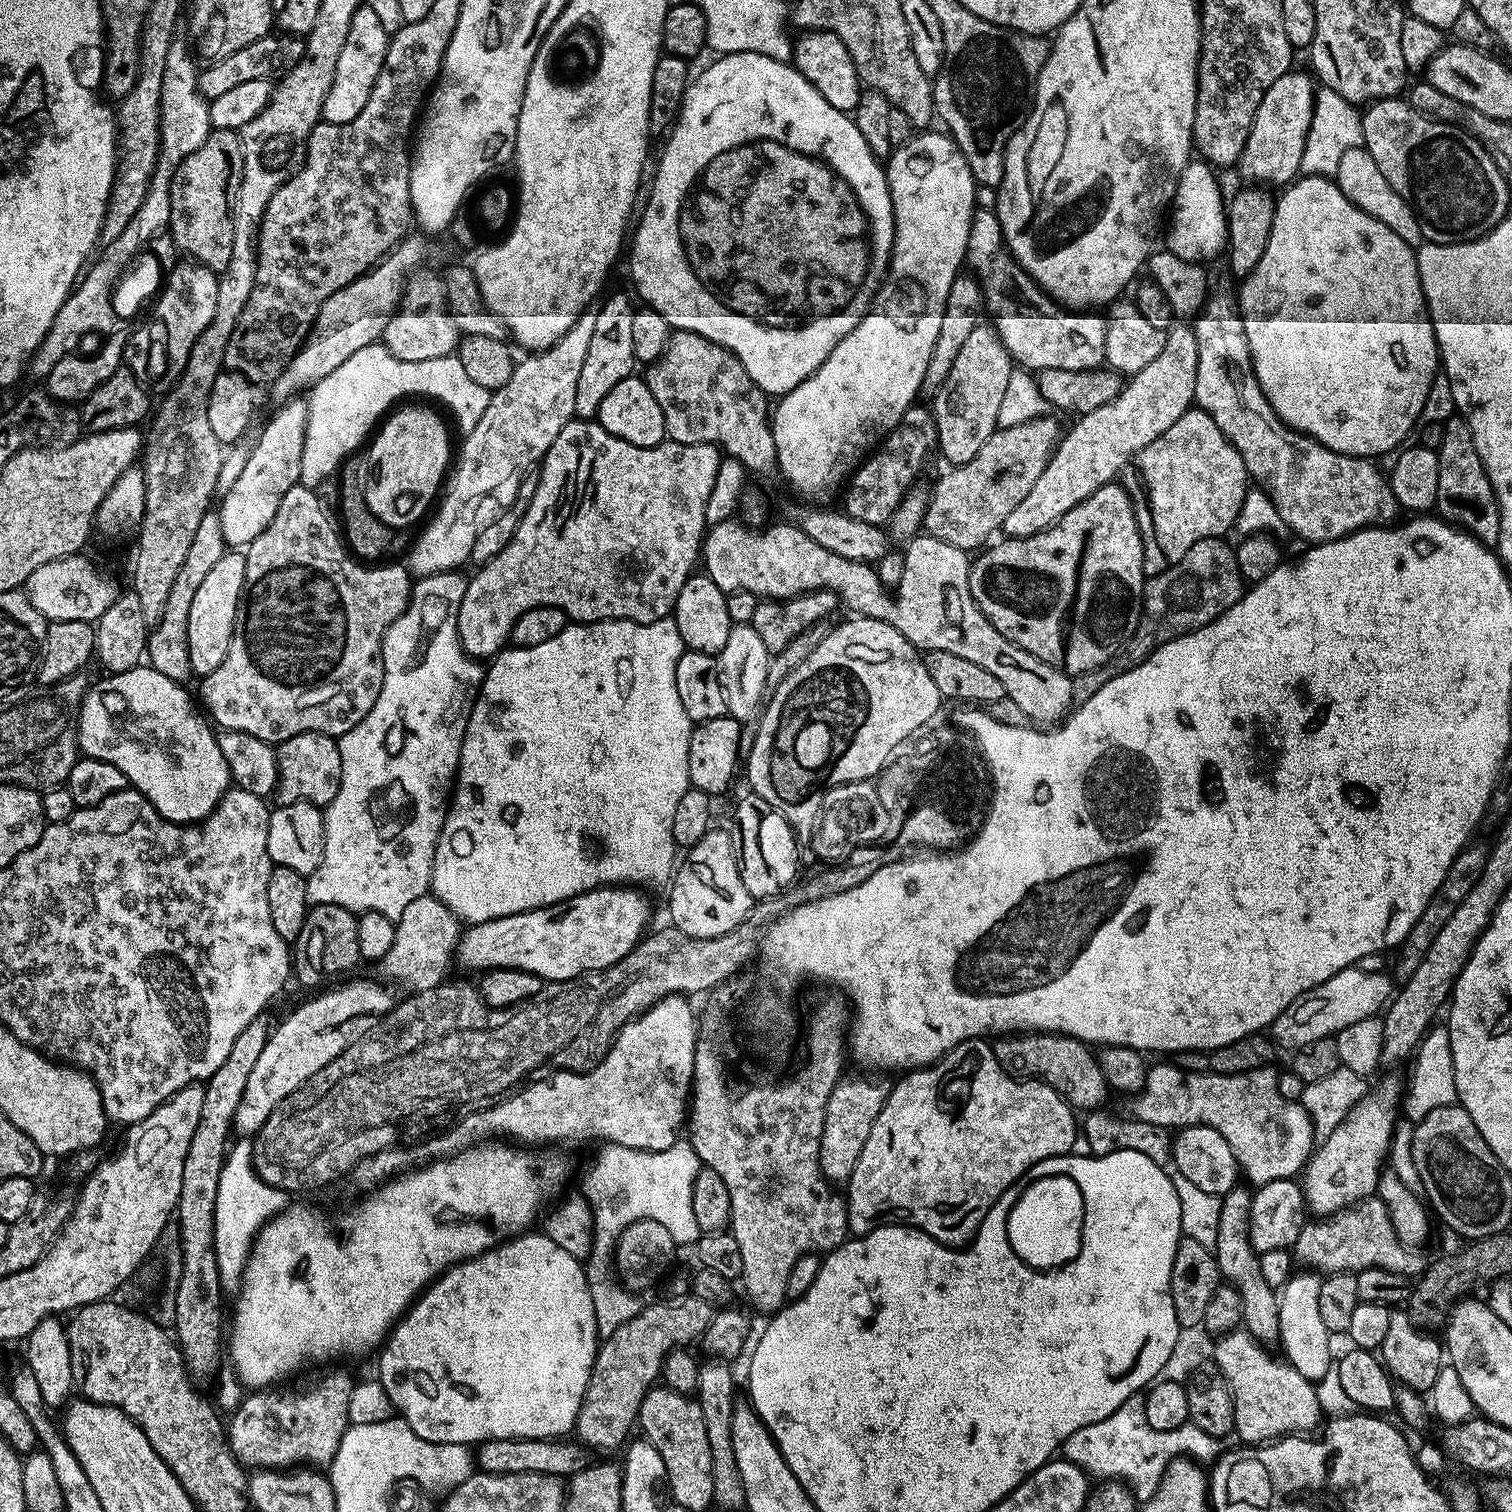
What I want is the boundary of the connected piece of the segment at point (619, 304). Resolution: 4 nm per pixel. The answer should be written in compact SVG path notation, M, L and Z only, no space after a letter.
M616 292L596 312L594 322L594 335L586 354L586 362L582 362L582 374L578 377L578 391L574 393L574 410L576 416L582 420L590 420L598 414L598 406L602 406L602 398L622 382L622 378L633 375L634 365L637 363L634 358L634 303L624 292Z

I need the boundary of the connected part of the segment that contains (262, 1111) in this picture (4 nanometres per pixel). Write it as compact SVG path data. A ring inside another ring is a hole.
M352 980L349 982L349 984L342 985L341 988L329 987L327 990L324 990L329 990L329 992L321 991L319 994L316 994L321 994L321 996L316 996L313 998L313 1000L308 1000L305 1002L305 1004L298 1005L297 1008L294 1009L293 1012L290 1013L289 1016L277 1026L277 1028L275 1025L275 1027L271 1029L268 1041L266 1042L266 1047L264 1047L262 1050L262 1054L259 1056L258 1062L254 1062L254 1070L252 1073L250 1073L250 1078L246 1081L246 1088L242 1090L242 1100L238 1102L238 1110L234 1110L232 1131L237 1137L255 1137L256 1133L259 1132L260 1127L262 1127L266 1122L266 1118L270 1118L272 1111L277 1108L284 1099L286 1099L290 1094L294 1094L294 1090L301 1088L310 1078L314 1078L314 1074L318 1074L318 1070L322 1070L322 1066L326 1066L330 1062L334 1062L334 1058L338 1058L338 1054L342 1054L342 1050L346 1050L350 1045L353 1044L353 1042L355 1042L355 1040L365 1036L365 1034L367 1034L367 1032L375 1026L377 1020L381 1020L382 1017L388 1015L388 1013L392 1011L394 1007L394 999L392 1000L391 990L393 991L393 989L391 987L385 986L383 983L380 984L375 984L375 982L372 980Z

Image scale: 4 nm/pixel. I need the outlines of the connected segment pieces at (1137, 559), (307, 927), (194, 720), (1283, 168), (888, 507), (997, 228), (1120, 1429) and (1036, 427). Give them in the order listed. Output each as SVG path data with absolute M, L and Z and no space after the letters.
M1113 482L1094 490L1086 502L1074 506L1064 515L1058 523L1052 524L1046 530L1042 530L1033 536L1017 536L1015 538L1001 539L1001 544L993 543L987 550L981 551L980 557L973 559L968 573L968 585L972 590L972 596L986 614L986 618L1000 631L1010 642L1017 644L1022 650L1034 654L1042 662L1052 664L1069 674L1092 672L1095 668L1101 668L1109 660L1115 660L1118 653L1127 645L1140 625L1140 611L1144 608L1144 586L1146 583L1146 565L1144 562L1144 539L1138 526L1136 507L1132 505L1132 497L1127 487L1123 488L1120 482Z
M333 904L311 905L306 914L306 922L302 922L302 930L290 952L290 968L294 980L304 988L319 989L329 983L327 980L331 976L340 976L360 963L357 913Z
M137 666L135 668L131 668L130 670L126 670L125 672L118 672L118 673L109 675L107 678L109 680L104 680L101 682L101 684L93 683L91 687L89 687L88 691L84 693L84 700L80 704L80 715L78 717L79 751L83 753L83 755L87 757L87 759L101 760L102 762L110 762L111 764L113 764L114 767L116 767L116 769L118 769L118 771L120 771L120 773L124 775L125 781L127 781L127 783L131 785L131 787L135 789L135 791L139 792L141 796L143 796L145 799L148 800L148 803L151 804L152 809L156 811L157 816L159 816L161 820L168 820L169 823L171 824L182 824L182 825L199 824L200 821L205 820L205 818L207 818L207 816L209 816L209 814L211 814L211 812L215 810L215 808L218 806L218 802L220 801L220 799L223 798L224 793L227 792L230 787L230 777L228 774L228 767L226 766L226 760L222 758L222 752L220 750L220 742L219 742L217 733L215 731L212 733L213 725L209 723L209 721L206 719L205 713L201 711L201 709L198 707L197 701L194 699L194 696L193 696L194 701L192 701L192 696L190 693L187 692L186 689L184 689L187 687L185 687L183 683L171 680L170 678L166 678L166 674L158 674L158 670L154 670L150 666Z
M1289 70L1266 90L1254 116L1246 146L1240 155L1238 171L1260 186L1287 186L1301 175L1302 156L1316 105L1317 85L1311 75Z
M920 407L909 408L900 425L889 432L879 447L852 473L847 485L849 496L846 511L849 516L862 518L862 522L887 525L899 504L913 491L912 483L919 478L928 455L934 452L938 444L935 411L931 407Z
M980 210L972 217L966 260L969 265L972 263L971 271L978 277L984 289L986 308L989 313L992 311L992 316L996 319L994 327L1000 335L1000 340L1006 345L1008 353L1021 369L1053 368L1081 372L1101 367L1105 363L1107 319L1103 315L1095 316L1097 313L1092 310L1069 310L1053 300L1012 256L1005 243L1004 231L995 211Z
M1137 1394L1122 1402L1110 1418L1102 1418L1102 1422L1094 1422L1091 1426L1082 1426L1082 1430L1074 1430L1062 1446L1062 1456L1089 1477L1100 1476L1096 1478L1104 1482L1127 1484L1137 1501L1143 1502L1154 1498L1172 1460L1199 1458L1212 1462L1221 1455L1220 1444L1217 1437L1198 1430L1198 1426L1190 1422L1178 1426L1178 1430L1154 1430L1154 1426L1146 1420L1144 1396Z
M1051 414L1018 426L997 427L996 433L988 439L986 446L982 446L982 450L978 450L975 458L949 467L949 472L937 482L925 511L923 527L927 535L937 536L942 542L950 542L950 546L965 550L987 545L988 535L999 533L1014 506L1030 494L1030 489L1034 487L1034 482L1038 482L1042 470L1046 470L1061 439L1062 427Z

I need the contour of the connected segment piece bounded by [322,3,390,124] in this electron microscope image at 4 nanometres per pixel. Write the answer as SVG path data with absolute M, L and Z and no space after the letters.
M361 3L360 8L354 10L350 34L346 34L346 46L342 46L342 54L338 54L338 66L334 66L334 82L330 82L330 94L326 94L326 102L322 104L323 123L354 122L354 118L362 114L362 106L366 106L370 90L374 90L374 82L378 82L389 39L389 32L383 28L382 21L374 15L374 10Z

